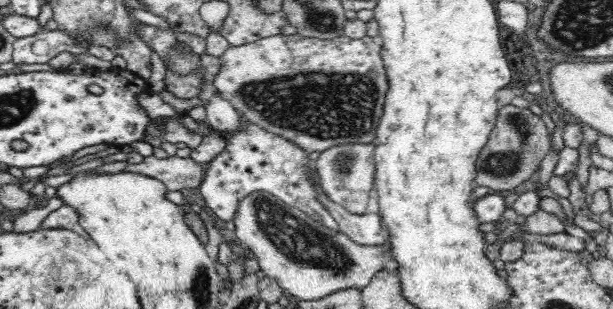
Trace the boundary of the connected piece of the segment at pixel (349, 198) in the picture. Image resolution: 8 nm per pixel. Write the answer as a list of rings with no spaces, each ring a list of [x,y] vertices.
[[[375,143],[332,146],[324,150],[319,158],[313,162],[320,178],[320,187],[333,202],[343,206],[349,213],[363,215],[367,212],[369,200],[371,200],[371,190],[373,190],[373,179],[376,168],[374,150]]]

